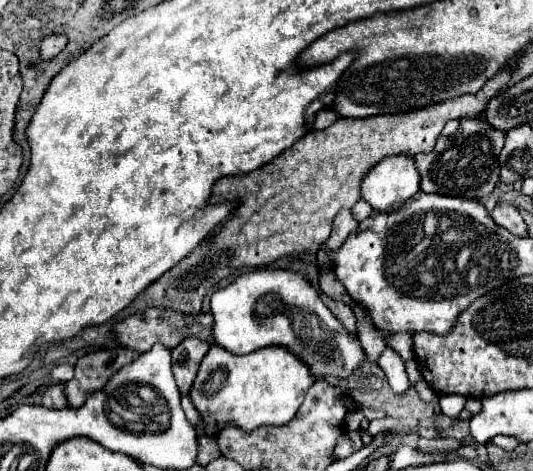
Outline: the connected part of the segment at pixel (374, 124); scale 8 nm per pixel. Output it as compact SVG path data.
M510 69L500 71L494 79L490 79L478 93L474 95L462 95L454 101L436 103L418 111L410 113L396 113L396 115L378 115L378 117L366 117L366 119L338 119L324 131L308 131L304 137L300 137L290 149L284 149L274 161L266 163L264 167L258 167L256 171L250 171L246 175L234 175L234 177L222 177L214 187L212 201L220 199L240 199L240 205L220 225L220 233L216 231L214 245L218 249L230 249L234 253L232 265L234 267L262 267L268 265L282 255L300 255L302 251L318 251L324 241L330 235L332 221L340 209L350 209L356 201L360 201L358 185L362 177L366 177L368 169L372 169L376 163L380 163L384 157L390 155L402 155L402 153L428 153L434 149L434 143L438 135L442 133L442 127L450 119L466 119L478 115L490 97L494 97L504 85L510 81Z

